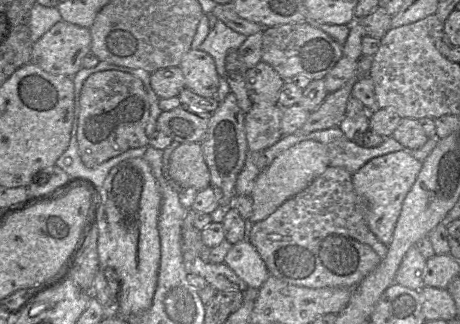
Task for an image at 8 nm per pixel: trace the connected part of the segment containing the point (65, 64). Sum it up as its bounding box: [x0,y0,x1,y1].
[30,20,91,77]

